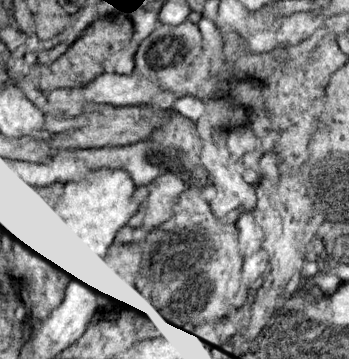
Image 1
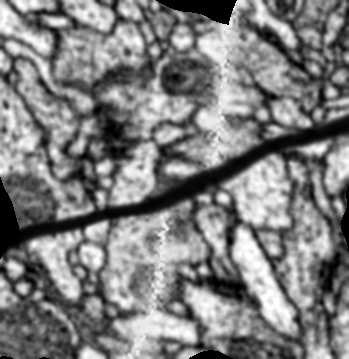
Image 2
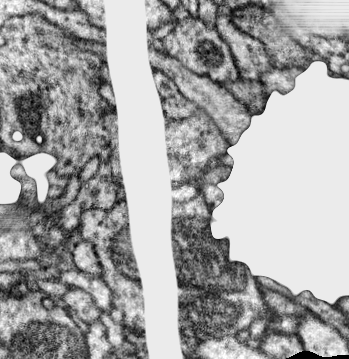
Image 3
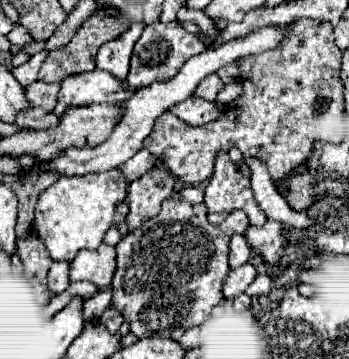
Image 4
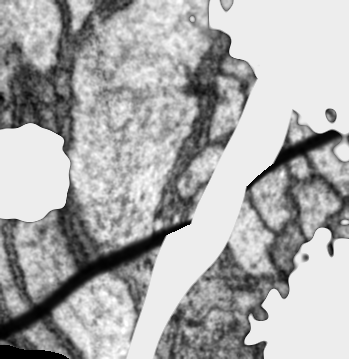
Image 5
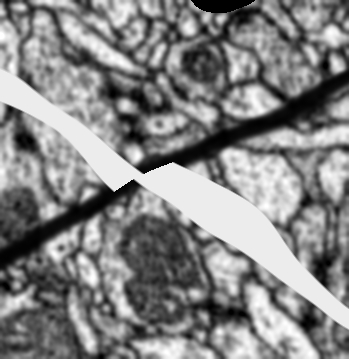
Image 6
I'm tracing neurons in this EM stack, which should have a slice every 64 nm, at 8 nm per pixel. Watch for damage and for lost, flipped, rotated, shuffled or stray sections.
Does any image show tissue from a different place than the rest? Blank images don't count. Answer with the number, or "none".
5

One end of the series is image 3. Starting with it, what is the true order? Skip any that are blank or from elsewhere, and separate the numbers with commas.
3, 4, 6, 1, 2

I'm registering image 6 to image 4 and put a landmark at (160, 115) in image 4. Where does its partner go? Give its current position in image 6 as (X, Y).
(200, 128)

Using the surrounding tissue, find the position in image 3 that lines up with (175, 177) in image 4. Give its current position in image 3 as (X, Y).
(193, 175)

